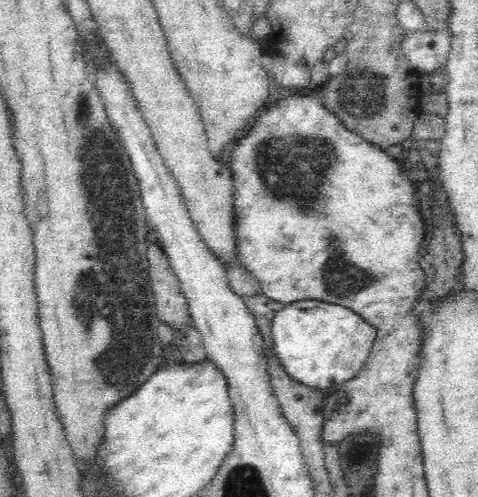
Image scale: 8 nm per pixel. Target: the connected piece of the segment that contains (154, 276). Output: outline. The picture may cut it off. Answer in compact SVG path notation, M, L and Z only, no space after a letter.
M145 235L144 242L157 318L161 324L173 327L187 318L186 297L182 294L179 281L153 235Z

